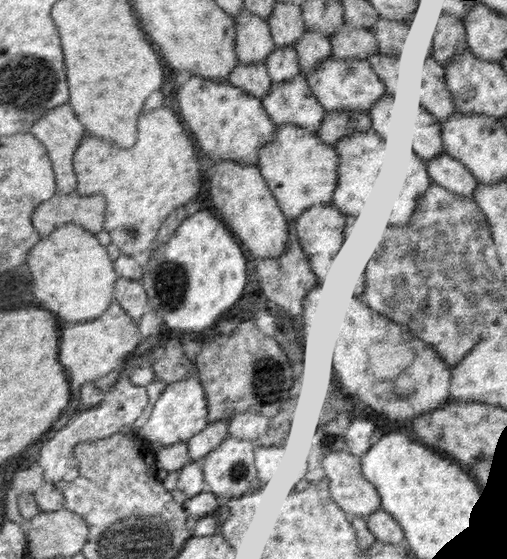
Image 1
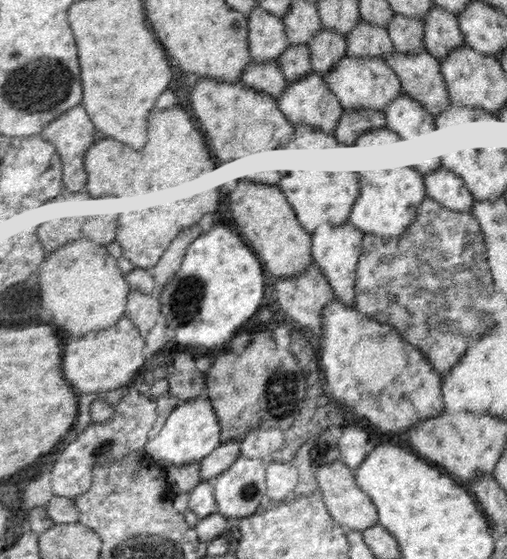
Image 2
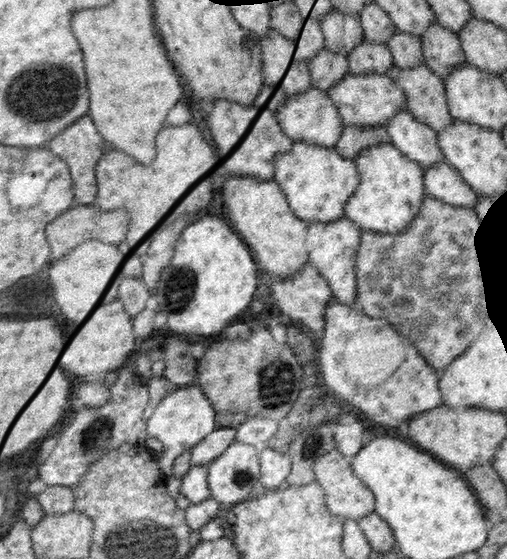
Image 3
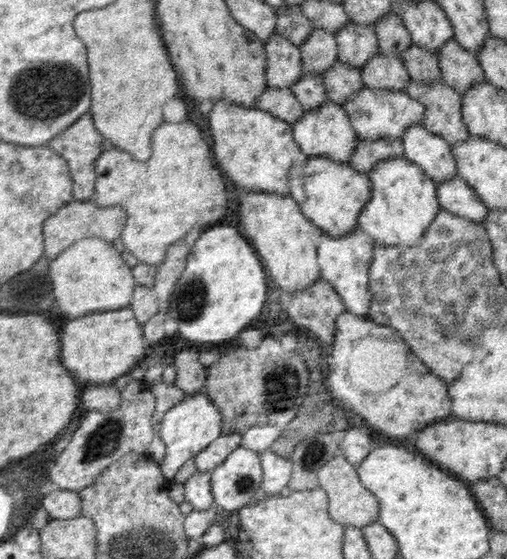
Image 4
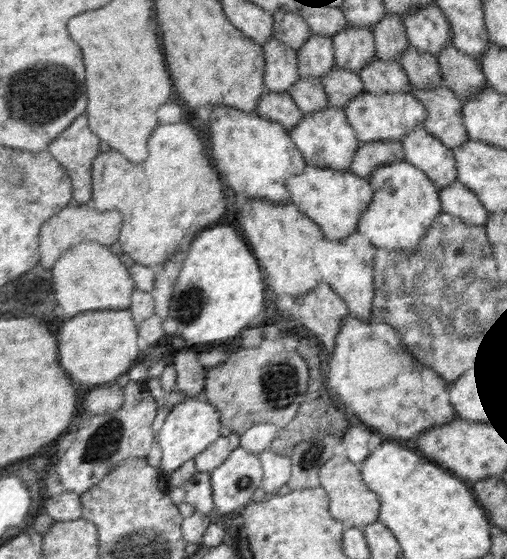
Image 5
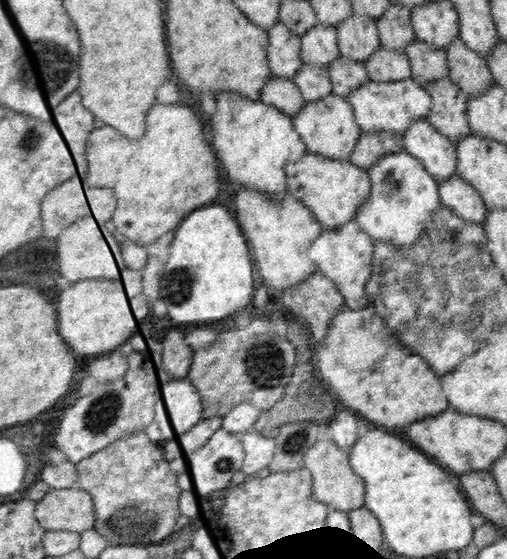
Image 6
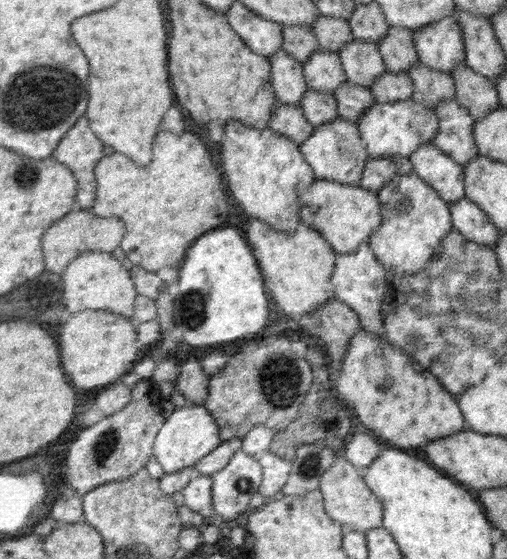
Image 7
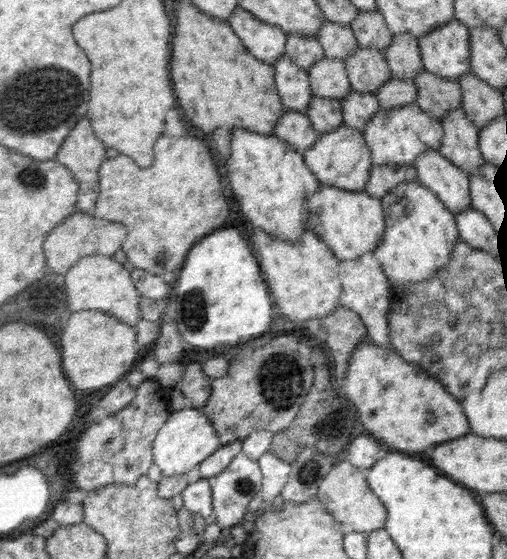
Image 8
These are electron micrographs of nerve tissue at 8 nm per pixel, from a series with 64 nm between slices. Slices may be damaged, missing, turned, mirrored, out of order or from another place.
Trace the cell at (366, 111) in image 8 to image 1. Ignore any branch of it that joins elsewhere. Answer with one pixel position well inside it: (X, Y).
(313, 48)

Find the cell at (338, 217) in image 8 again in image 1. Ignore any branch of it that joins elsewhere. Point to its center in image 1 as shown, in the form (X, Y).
(301, 171)

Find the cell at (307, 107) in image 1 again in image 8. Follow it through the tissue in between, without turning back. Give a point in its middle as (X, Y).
(342, 160)

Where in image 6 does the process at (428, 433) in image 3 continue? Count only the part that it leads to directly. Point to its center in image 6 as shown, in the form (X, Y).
(467, 444)

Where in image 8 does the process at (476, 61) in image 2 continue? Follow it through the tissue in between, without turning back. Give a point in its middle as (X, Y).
(504, 143)

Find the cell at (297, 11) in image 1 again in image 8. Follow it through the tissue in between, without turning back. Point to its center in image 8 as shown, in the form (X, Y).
(330, 80)

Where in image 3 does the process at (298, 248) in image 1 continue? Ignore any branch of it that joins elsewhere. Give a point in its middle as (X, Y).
(305, 298)

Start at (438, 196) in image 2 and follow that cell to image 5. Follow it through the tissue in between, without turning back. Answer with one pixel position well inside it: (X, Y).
(459, 200)

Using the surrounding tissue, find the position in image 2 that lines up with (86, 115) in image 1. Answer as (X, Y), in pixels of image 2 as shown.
(96, 113)

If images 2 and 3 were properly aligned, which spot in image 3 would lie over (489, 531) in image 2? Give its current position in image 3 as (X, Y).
(484, 514)

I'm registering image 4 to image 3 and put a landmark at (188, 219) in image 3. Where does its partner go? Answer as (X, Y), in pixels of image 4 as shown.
(201, 226)

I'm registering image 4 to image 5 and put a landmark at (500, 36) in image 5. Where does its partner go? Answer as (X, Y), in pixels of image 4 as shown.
(506, 41)

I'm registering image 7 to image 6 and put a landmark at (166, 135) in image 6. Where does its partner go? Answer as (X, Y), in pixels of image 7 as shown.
(171, 159)

